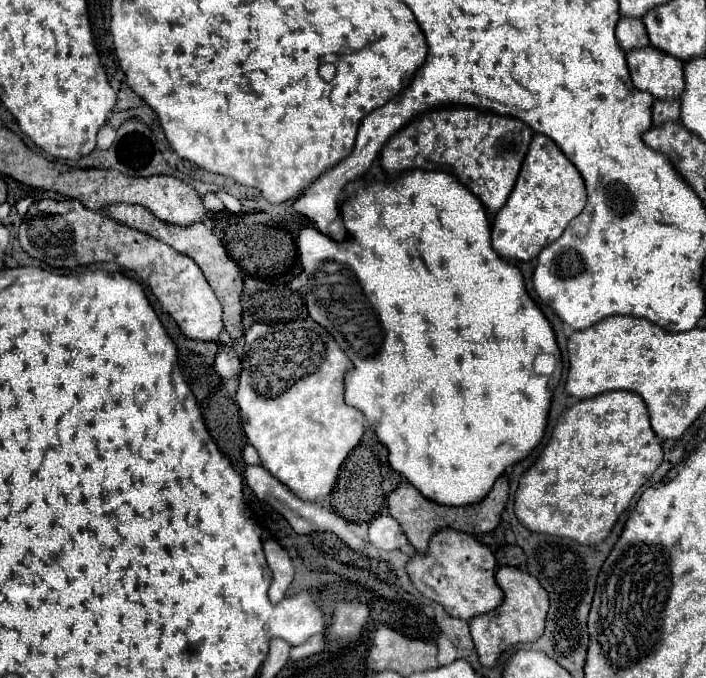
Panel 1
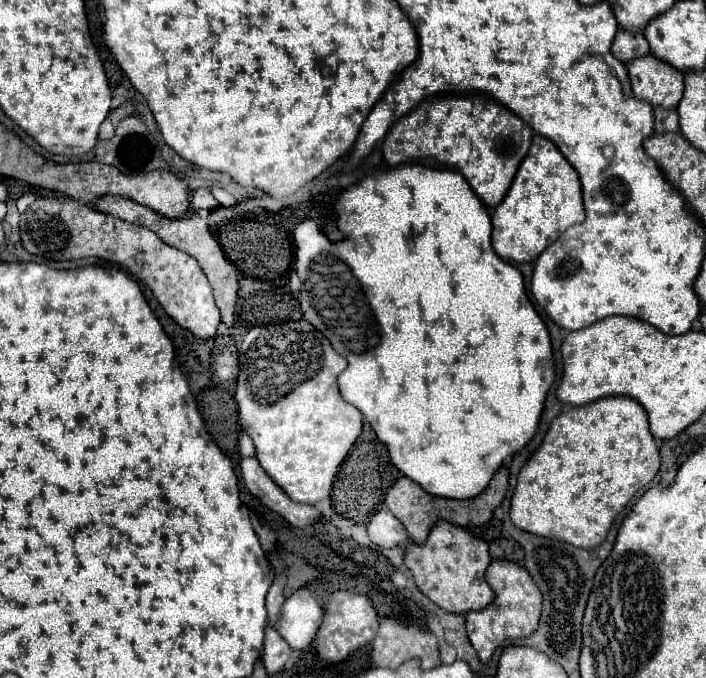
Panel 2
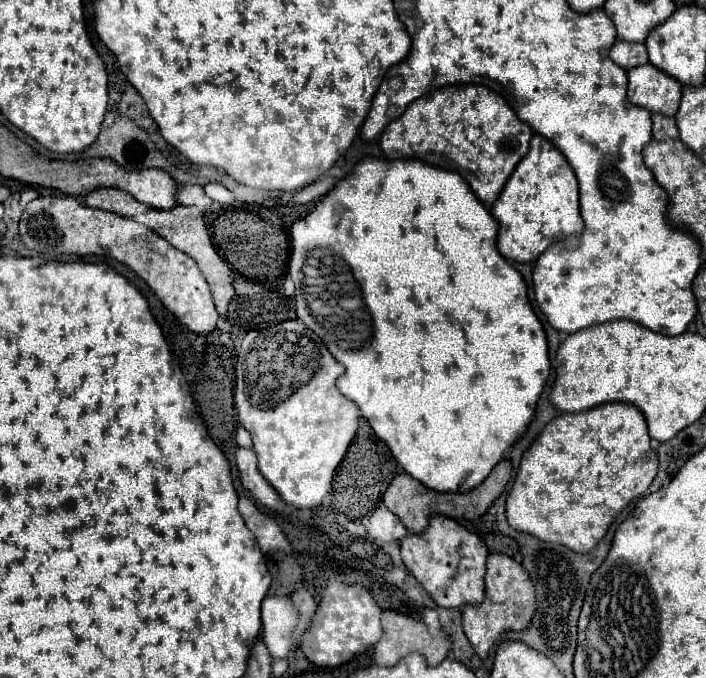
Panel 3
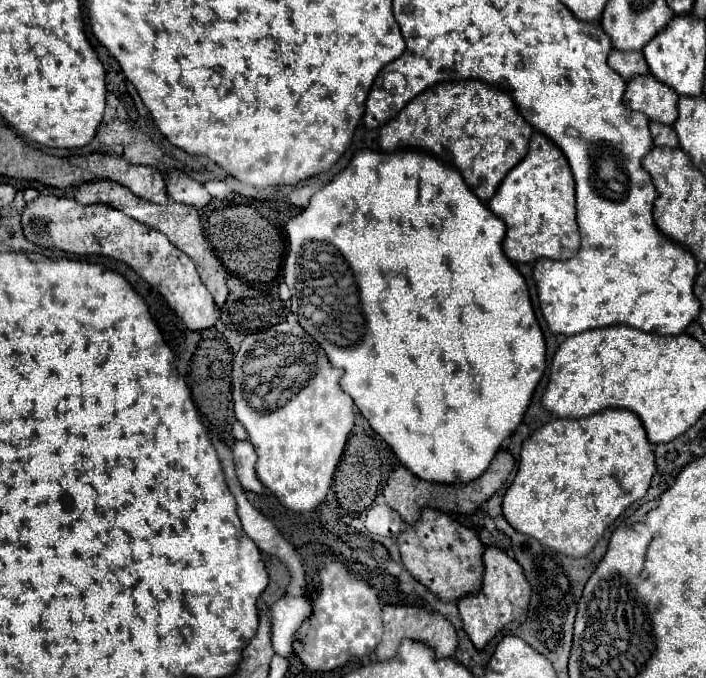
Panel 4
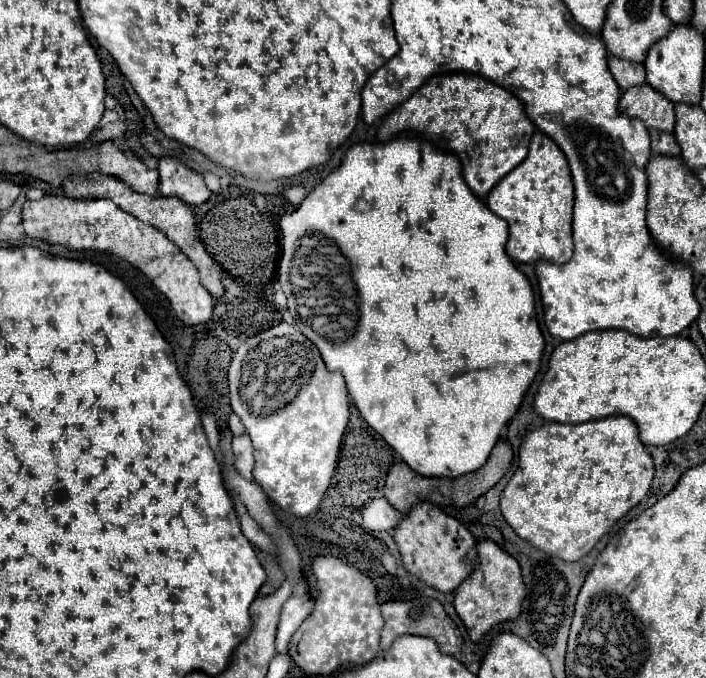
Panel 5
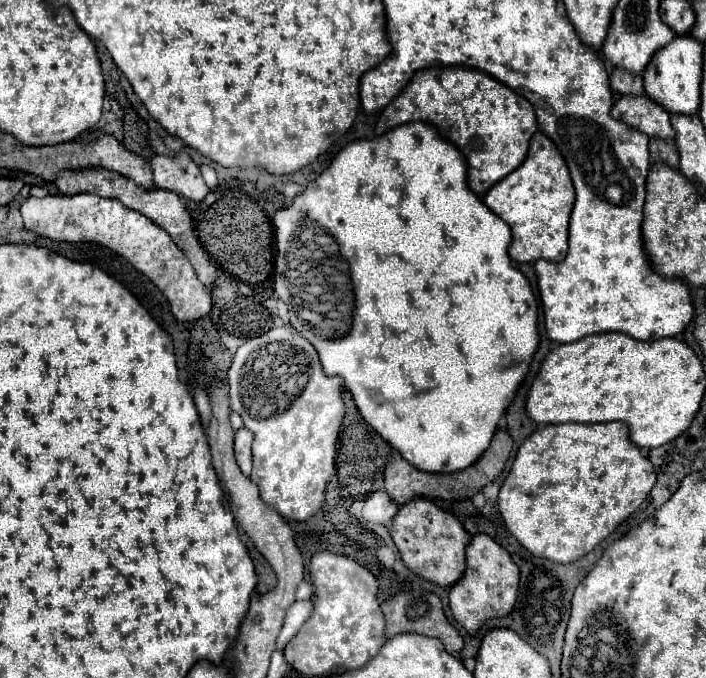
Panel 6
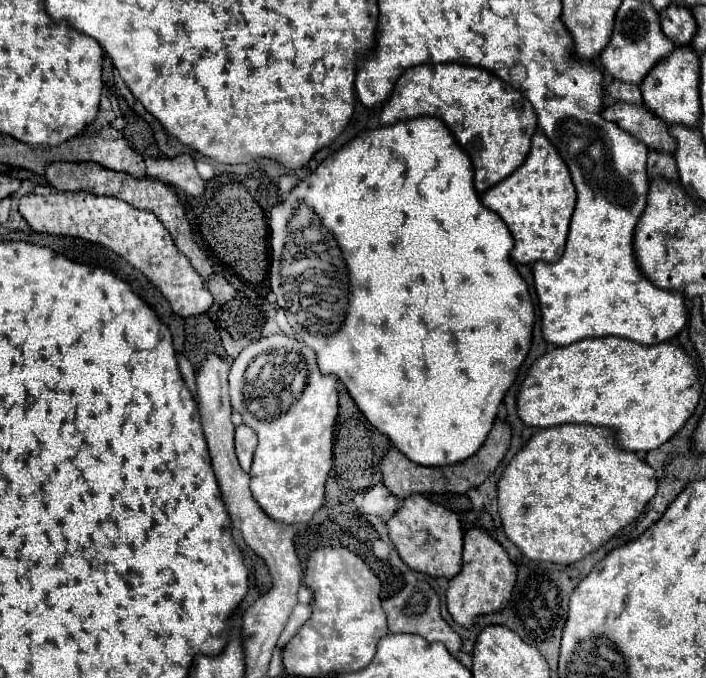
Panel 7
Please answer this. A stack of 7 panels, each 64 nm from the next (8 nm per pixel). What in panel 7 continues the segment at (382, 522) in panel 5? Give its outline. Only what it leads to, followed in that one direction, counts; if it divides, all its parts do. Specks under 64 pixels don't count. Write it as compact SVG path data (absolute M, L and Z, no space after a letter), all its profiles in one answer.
M372 486L364 492L364 512L388 520L400 508L400 500L384 486Z

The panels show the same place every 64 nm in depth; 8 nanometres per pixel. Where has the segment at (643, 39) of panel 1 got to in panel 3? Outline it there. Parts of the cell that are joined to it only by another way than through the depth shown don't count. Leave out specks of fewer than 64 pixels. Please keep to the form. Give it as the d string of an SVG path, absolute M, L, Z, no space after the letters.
M616 40L614 46L610 48L610 56L624 70L630 70L630 68L634 68L638 64L648 62L648 52L646 52L646 44L644 42Z

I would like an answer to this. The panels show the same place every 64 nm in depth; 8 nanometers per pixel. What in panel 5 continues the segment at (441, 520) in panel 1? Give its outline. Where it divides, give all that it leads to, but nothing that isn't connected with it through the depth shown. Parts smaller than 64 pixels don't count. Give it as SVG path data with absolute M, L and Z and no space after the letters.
M500 440L496 444L496 448L492 450L488 462L468 474L468 476L460 476L460 478L454 478L454 480L448 480L448 478L424 478L420 474L416 474L408 464L404 462L398 462L390 468L388 476L386 476L386 486L384 486L384 498L402 514L408 514L408 510L418 504L418 502L430 502L434 506L454 506L454 508L466 508L470 504L474 504L480 496L484 496L490 488L494 488L502 476L510 470L512 466L512 448L508 446L508 442Z

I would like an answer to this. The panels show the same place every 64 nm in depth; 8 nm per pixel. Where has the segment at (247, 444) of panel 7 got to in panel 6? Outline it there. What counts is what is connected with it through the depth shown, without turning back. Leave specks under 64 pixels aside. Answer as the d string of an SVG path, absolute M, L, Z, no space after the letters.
M246 428L238 430L236 438L234 438L236 462L244 474L250 474L250 470L252 470L252 440L254 440L254 436Z

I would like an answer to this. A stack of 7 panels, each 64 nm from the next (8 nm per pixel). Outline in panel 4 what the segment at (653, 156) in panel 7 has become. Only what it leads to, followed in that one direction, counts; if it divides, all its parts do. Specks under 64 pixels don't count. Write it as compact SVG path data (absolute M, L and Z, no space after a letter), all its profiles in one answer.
M650 120L650 132L654 138L654 146L670 146L670 148L678 146L676 130L668 124L660 124L656 120Z

